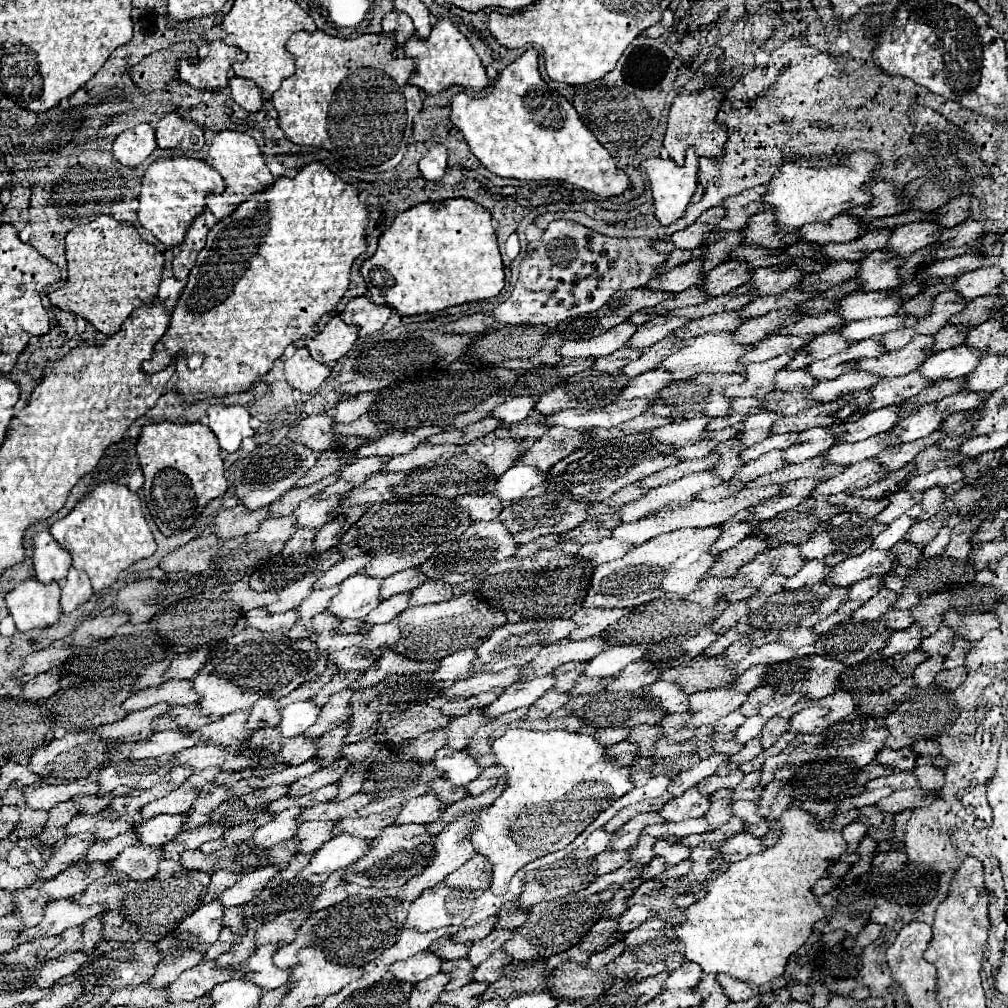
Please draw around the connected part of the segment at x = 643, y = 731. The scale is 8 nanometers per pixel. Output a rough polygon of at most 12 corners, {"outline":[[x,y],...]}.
{"outline":[[657,725],[631,729],[629,741],[651,757],[663,731]]}

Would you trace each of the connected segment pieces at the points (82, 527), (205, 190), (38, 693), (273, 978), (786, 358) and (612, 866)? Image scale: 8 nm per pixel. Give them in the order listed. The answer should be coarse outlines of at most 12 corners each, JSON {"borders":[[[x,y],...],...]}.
{"borders":[[[97,485],[51,535],[95,593],[157,549],[137,493]],[[159,159],[141,183],[139,223],[181,245],[225,179],[205,161]],[[57,671],[27,679],[23,699],[47,699],[59,691]],[[281,941],[261,945],[241,965],[263,989],[277,989],[291,971],[273,965]],[[795,353],[751,363],[747,381],[727,387],[727,397],[763,397],[775,391],[775,373]],[[609,849],[597,855],[599,875],[623,867],[629,853]]]}

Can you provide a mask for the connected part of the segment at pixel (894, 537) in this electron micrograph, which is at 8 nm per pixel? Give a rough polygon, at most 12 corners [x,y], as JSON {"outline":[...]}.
{"outline":[[915,505],[893,521],[873,547],[893,547],[923,513]]}

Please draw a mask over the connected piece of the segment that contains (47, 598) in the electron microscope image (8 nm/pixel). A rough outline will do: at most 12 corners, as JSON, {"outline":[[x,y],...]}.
{"outline":[[29,579],[5,601],[17,629],[59,621],[57,583]]}

